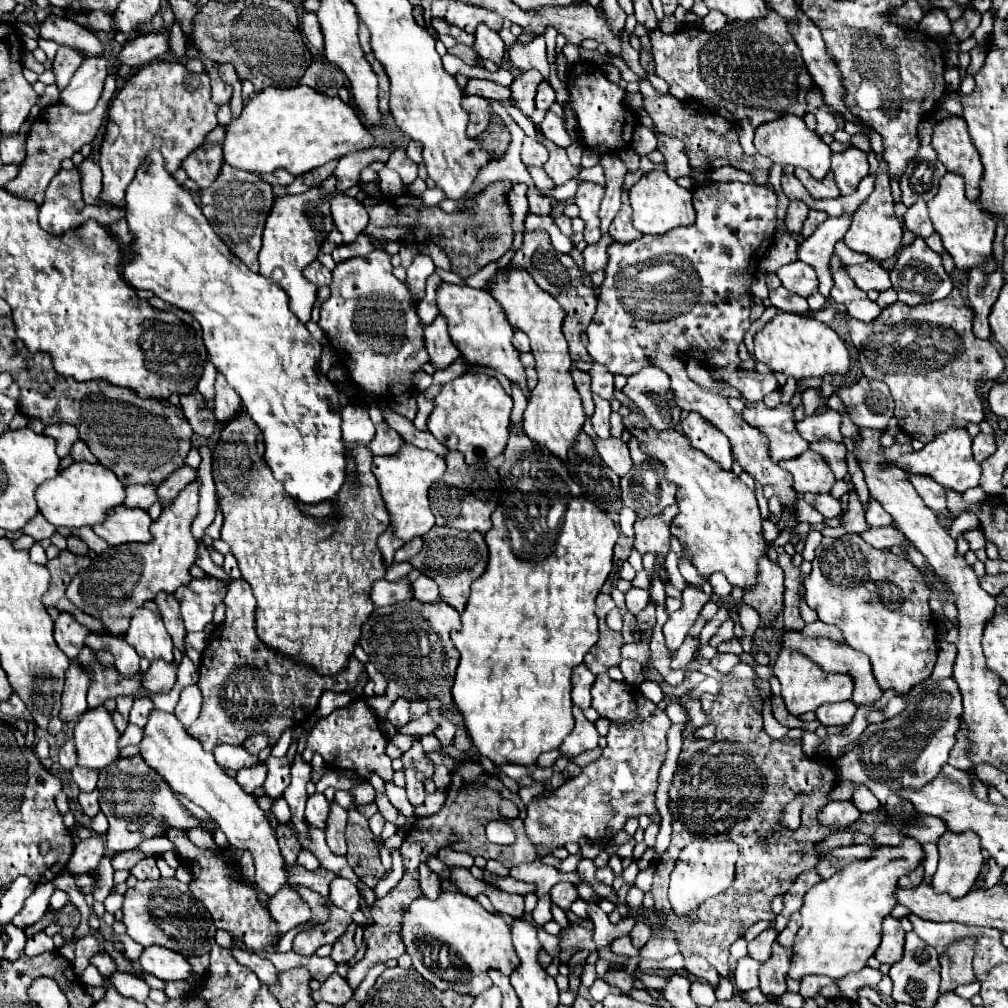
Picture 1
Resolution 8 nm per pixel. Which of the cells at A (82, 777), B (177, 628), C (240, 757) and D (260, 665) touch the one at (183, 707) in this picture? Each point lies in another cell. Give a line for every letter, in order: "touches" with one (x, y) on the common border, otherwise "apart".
A: apart
B: apart
C: apart
D: touches (201, 707)

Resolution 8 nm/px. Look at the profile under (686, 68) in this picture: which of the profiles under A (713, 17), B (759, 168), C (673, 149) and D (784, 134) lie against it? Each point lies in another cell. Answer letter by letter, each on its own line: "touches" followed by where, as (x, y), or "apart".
A: touches (715, 31)
B: touches (724, 117)
C: apart
D: touches (779, 117)

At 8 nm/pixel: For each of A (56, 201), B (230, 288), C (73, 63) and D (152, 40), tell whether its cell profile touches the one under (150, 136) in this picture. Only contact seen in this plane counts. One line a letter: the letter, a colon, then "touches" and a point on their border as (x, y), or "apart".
A: touches (113, 205)
B: touches (140, 166)
C: apart
D: touches (146, 64)

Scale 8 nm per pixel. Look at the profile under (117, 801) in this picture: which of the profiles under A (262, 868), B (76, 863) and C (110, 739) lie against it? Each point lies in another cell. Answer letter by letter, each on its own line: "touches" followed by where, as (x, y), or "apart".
A: touches (156, 771)
B: touches (105, 843)
C: touches (111, 763)

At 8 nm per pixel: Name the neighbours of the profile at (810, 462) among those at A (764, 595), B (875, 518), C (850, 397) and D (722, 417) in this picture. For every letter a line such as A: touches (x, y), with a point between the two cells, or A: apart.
A: apart
B: apart
C: apart
D: touches (791, 478)

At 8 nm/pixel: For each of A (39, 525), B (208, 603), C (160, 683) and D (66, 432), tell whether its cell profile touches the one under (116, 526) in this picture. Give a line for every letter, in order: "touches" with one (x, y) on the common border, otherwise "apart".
A: apart
B: apart
C: apart
D: apart

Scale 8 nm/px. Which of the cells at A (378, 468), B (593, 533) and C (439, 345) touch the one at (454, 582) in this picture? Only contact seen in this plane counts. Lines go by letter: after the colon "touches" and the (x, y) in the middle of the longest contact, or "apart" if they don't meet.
A: touches (427, 531)
B: touches (481, 575)
C: apart

